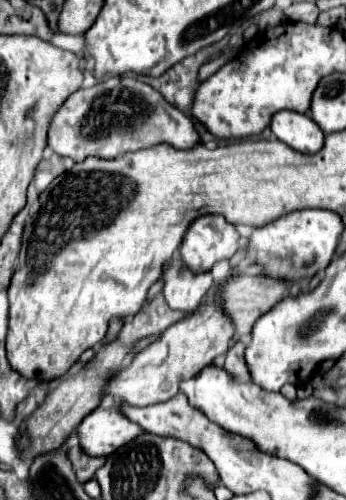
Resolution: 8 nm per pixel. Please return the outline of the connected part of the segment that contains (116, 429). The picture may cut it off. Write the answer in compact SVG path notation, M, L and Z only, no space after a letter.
M96 408L76 428L78 444L88 456L108 456L140 434L140 426L122 416L116 408Z

